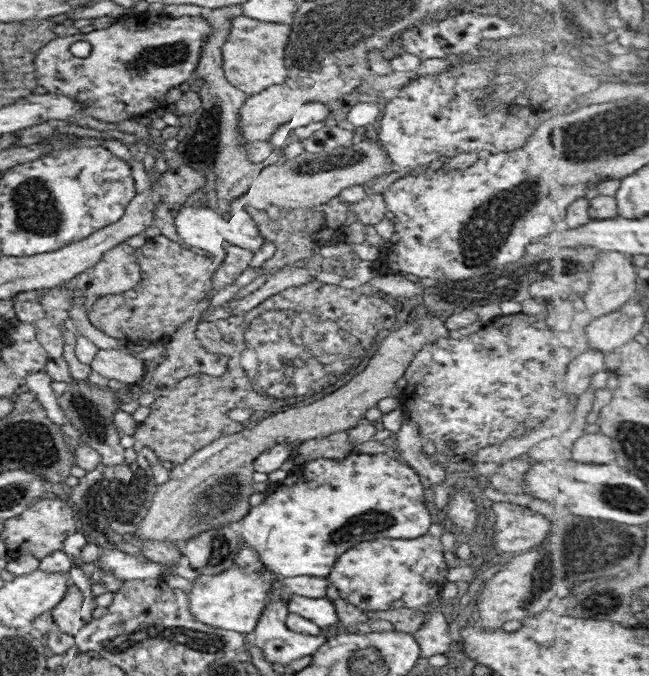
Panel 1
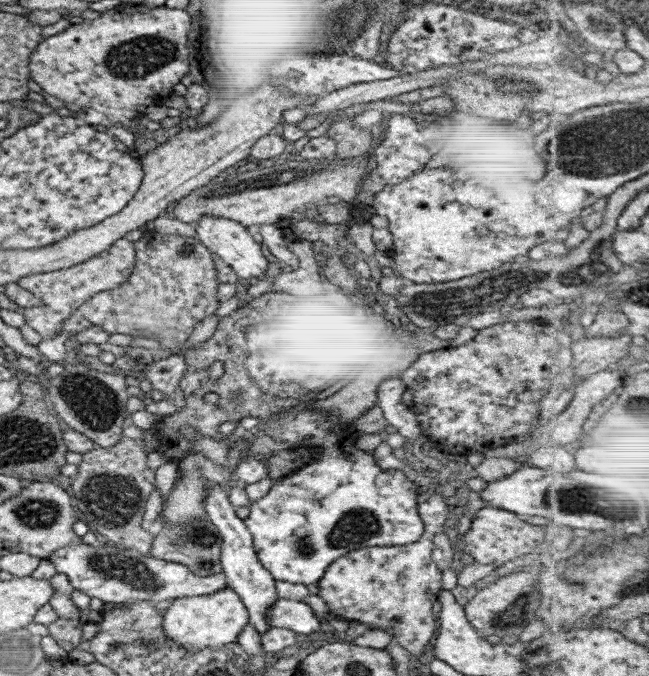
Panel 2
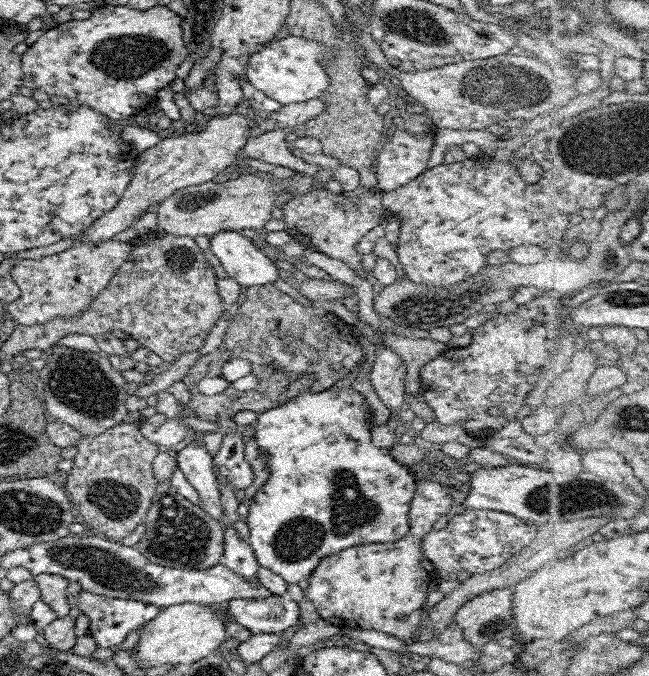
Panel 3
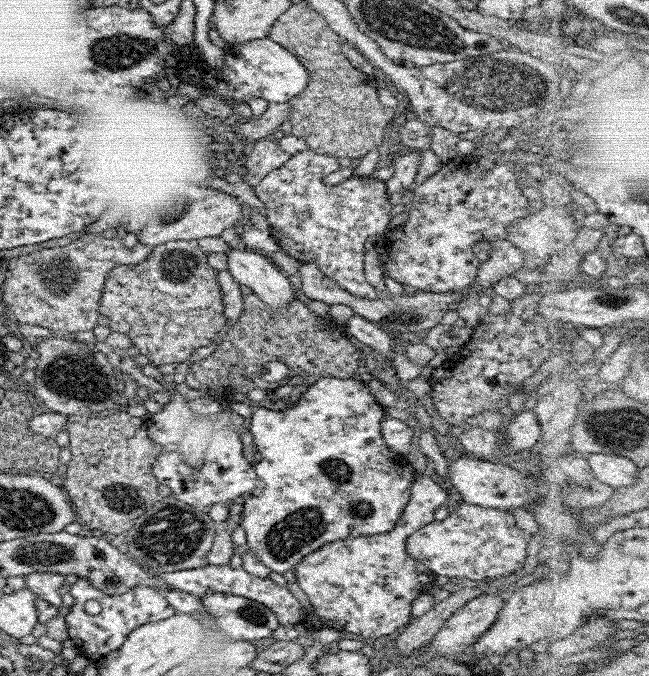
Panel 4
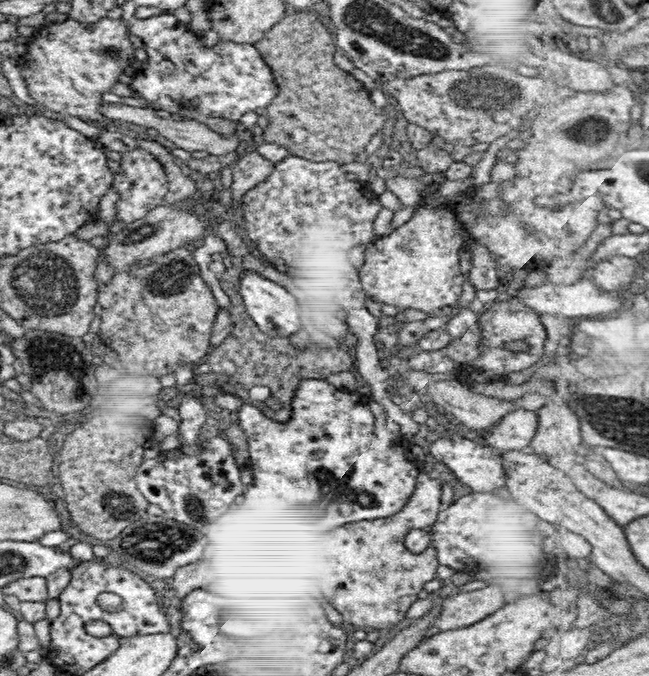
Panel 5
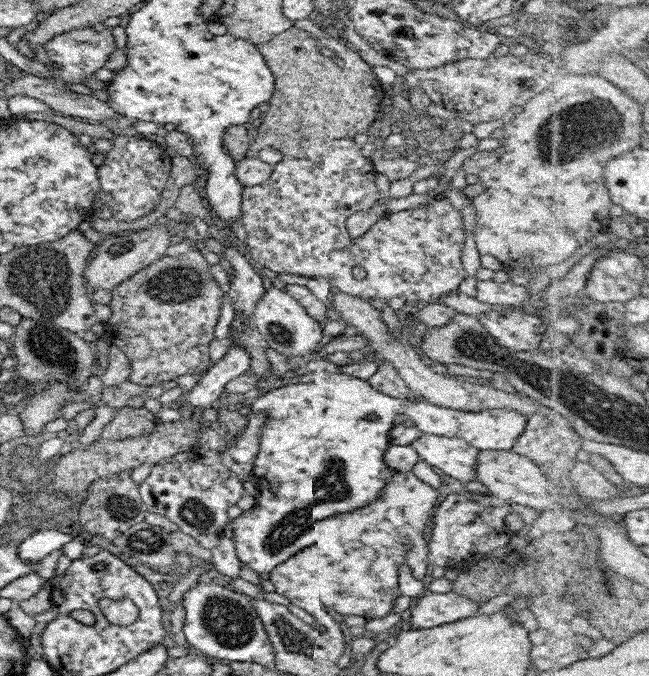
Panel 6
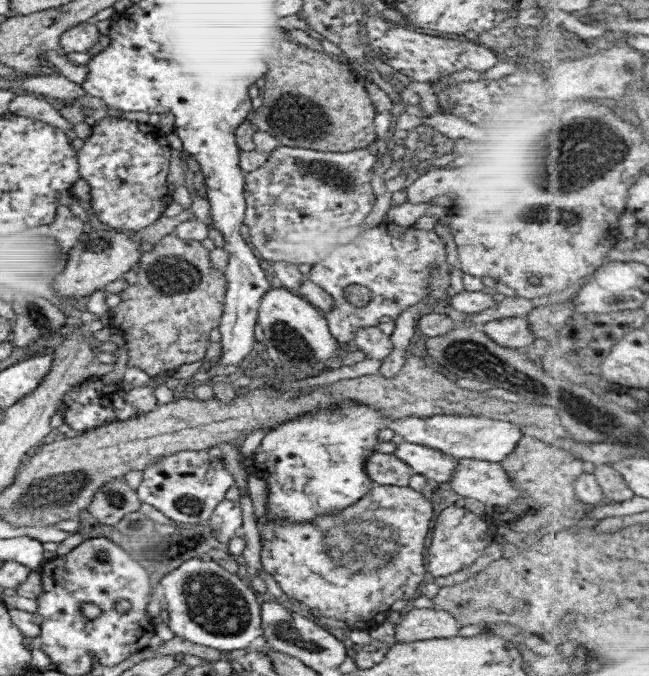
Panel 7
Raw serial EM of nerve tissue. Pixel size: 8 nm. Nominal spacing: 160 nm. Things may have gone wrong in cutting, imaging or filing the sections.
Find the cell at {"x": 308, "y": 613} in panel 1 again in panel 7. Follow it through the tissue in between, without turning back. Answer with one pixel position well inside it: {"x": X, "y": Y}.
{"x": 206, "y": 605}

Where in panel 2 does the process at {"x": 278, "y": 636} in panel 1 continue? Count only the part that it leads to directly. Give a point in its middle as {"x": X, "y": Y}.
{"x": 239, "y": 563}

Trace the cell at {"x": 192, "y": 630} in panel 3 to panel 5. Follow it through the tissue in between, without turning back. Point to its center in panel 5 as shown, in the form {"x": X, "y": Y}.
{"x": 141, "y": 661}

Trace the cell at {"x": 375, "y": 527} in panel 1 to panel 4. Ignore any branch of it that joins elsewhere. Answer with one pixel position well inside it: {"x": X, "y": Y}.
{"x": 325, "y": 474}

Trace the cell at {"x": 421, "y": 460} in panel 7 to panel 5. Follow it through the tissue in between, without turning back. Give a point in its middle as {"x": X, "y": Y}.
{"x": 482, "y": 470}

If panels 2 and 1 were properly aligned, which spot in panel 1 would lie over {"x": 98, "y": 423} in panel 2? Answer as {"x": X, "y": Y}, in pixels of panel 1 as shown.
{"x": 94, "y": 432}

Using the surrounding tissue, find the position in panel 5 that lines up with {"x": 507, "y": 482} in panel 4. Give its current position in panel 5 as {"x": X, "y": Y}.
{"x": 514, "y": 473}

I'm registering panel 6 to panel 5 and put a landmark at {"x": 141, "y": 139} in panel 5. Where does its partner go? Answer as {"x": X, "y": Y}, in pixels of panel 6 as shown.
{"x": 147, "y": 142}

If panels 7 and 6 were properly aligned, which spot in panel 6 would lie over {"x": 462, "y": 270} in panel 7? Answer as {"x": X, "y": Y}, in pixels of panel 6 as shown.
{"x": 463, "y": 258}

